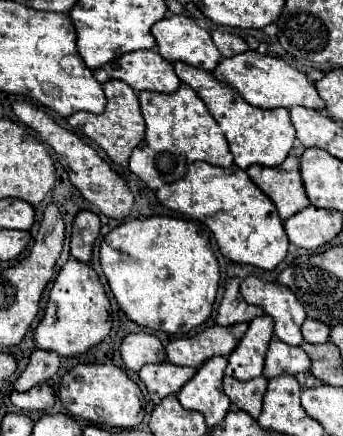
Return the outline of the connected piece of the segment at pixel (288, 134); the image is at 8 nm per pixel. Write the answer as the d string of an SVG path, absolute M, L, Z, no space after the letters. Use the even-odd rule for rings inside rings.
M176 62L174 68L176 68L178 78L184 84L192 86L196 90L196 94L208 106L210 114L214 116L214 120L218 122L218 126L222 128L222 132L230 144L230 152L232 152L238 168L246 170L252 164L280 166L286 160L286 156L292 148L292 142L296 138L296 132L294 132L290 114L286 108L274 108L274 110L256 108L256 106L248 104L244 98L240 98L240 94L234 88L230 88L226 82L214 78L212 72L188 66L184 62Z

